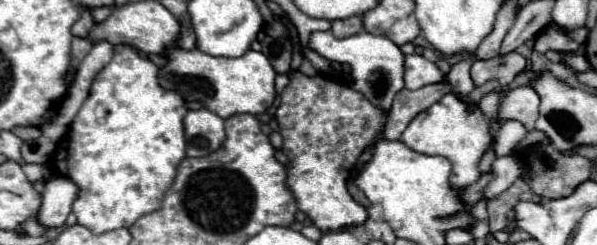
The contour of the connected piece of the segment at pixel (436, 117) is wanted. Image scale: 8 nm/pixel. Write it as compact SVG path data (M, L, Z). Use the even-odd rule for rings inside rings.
M444 94L442 100L432 104L428 110L420 112L408 124L408 128L402 132L400 142L404 142L414 152L438 154L438 156L448 158L452 164L450 184L462 190L464 186L470 186L472 182L480 178L478 162L482 154L494 144L494 130L490 128L490 120L486 120L476 106L464 104L454 94Z

